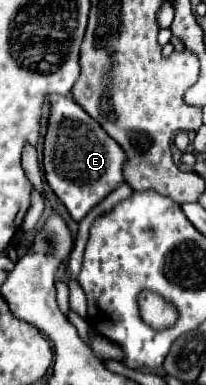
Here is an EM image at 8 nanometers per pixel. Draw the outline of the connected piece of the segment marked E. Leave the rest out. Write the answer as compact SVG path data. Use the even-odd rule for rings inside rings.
M50 96L52 110L48 134L44 140L44 172L50 188L66 206L74 222L80 222L94 206L98 206L110 192L124 184L122 168L126 152L112 140L104 128L94 122L70 96Z

